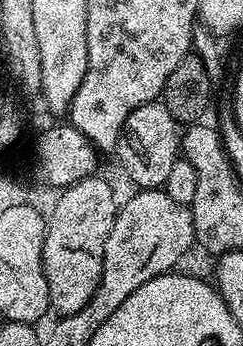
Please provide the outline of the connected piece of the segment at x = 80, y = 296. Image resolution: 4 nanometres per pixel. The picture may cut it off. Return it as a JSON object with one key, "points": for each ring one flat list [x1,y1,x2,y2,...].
{"points":[[101,177,83,179,74,185,63,188,59,192,60,200,52,207,52,216,49,214,44,229,44,272,48,286,48,302,57,316,73,315,78,313,94,297,102,277,102,261,104,260,104,246,114,225,118,200,112,192,112,187]]}

